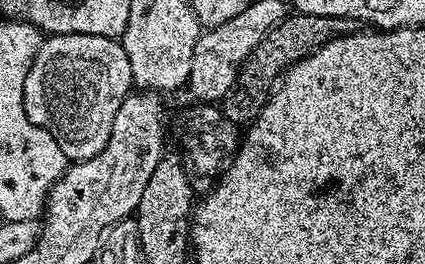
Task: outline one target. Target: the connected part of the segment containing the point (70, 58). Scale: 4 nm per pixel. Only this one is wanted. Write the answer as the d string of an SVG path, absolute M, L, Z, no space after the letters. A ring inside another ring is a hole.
M50 35L42 42L27 73L27 81L23 85L23 105L29 120L55 137L66 160L80 161L95 157L109 144L115 113L119 113L119 105L123 105L133 86L131 61L127 61L127 53L118 40L94 35Z

